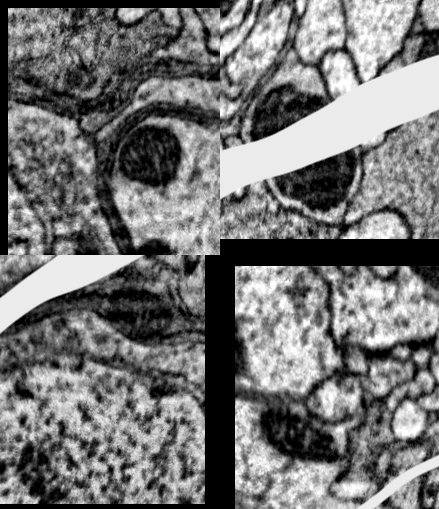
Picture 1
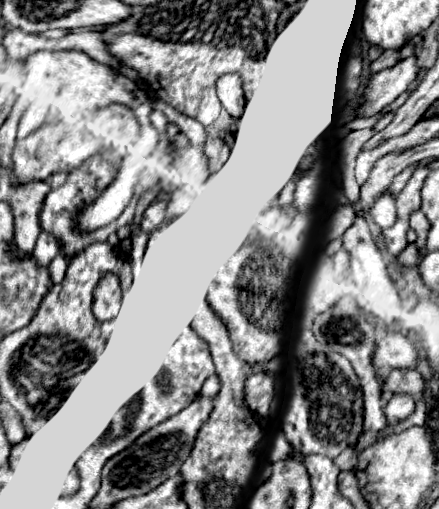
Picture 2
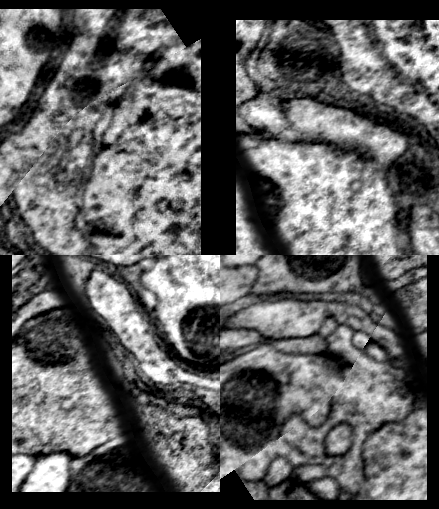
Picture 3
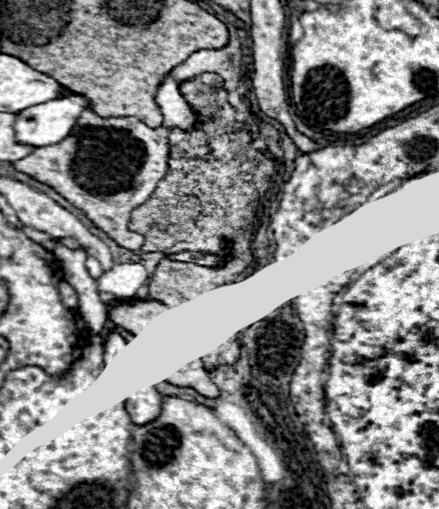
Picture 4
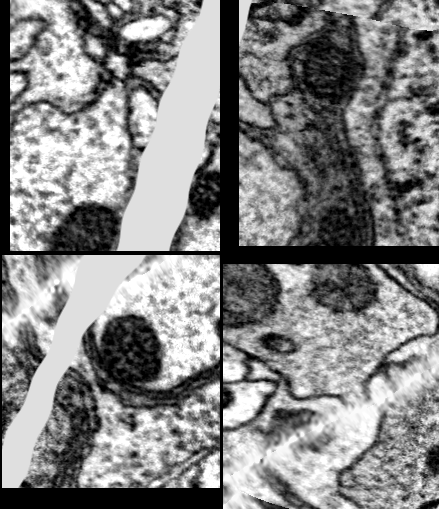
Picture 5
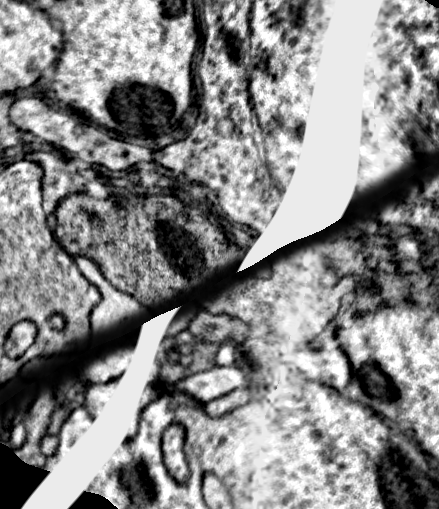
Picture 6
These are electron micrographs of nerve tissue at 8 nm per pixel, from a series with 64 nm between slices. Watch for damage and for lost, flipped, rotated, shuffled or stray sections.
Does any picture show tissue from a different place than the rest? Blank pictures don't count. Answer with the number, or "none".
2

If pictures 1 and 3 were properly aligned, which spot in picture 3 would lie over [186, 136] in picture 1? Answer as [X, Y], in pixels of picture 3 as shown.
[172, 314]

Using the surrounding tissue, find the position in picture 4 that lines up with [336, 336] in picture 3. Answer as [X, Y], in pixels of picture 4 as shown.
[68, 251]

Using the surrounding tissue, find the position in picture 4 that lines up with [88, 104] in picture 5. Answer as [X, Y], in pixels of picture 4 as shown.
[74, 364]

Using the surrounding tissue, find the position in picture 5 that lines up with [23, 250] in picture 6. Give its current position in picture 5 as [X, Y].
[364, 333]

